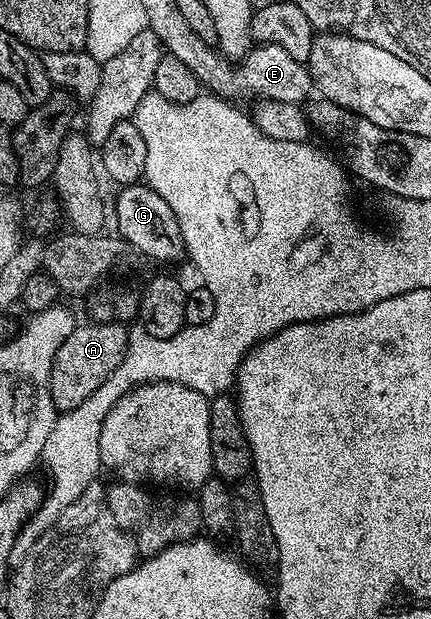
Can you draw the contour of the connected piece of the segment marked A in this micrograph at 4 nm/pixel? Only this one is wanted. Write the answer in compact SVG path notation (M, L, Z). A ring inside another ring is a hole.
M93 322L79 323L64 338L64 342L56 350L52 370L50 371L50 397L59 413L72 410L120 366L126 353L126 338L128 328L125 324L95 324Z

